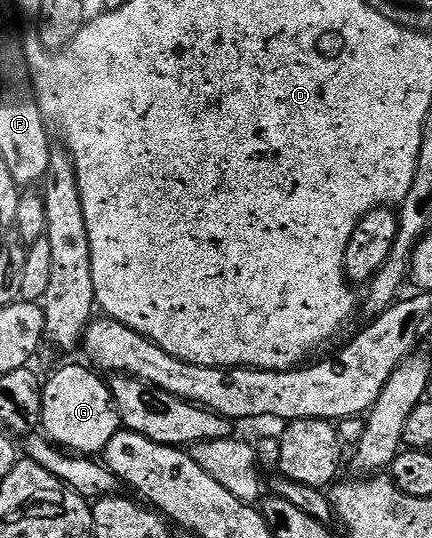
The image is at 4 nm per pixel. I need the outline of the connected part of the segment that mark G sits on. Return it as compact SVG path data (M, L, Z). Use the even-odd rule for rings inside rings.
M60 367L52 376L43 380L41 424L42 431L57 447L77 455L96 457L110 445L110 437L121 430L120 415L112 404L112 392L109 384L99 379L95 370L87 371L84 367Z

